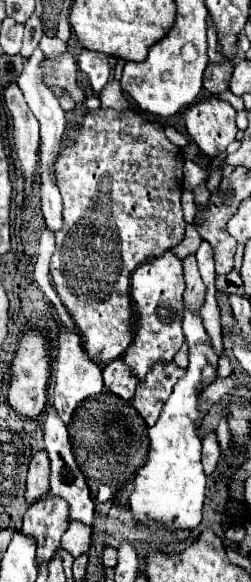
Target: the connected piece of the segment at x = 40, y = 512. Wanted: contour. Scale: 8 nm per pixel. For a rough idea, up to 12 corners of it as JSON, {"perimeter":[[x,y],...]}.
{"perimeter":[[45,497],[27,509],[21,533],[51,561],[69,527],[69,505]]}

